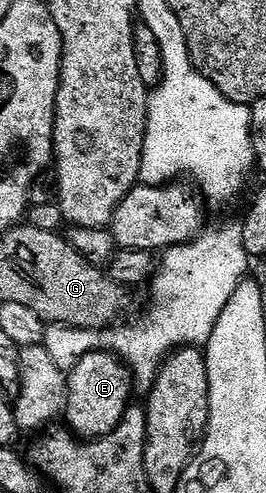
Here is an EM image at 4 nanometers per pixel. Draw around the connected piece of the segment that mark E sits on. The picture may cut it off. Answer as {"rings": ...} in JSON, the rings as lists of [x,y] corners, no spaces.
{"rings":[[[94,350],[67,374],[66,425],[80,439],[104,438],[121,424],[127,407],[132,405],[131,390],[133,379],[127,365],[106,350]]]}

